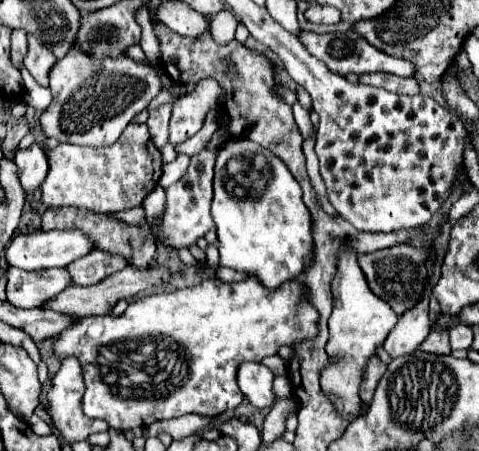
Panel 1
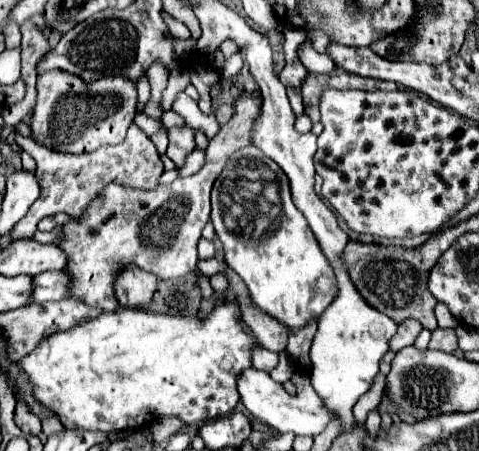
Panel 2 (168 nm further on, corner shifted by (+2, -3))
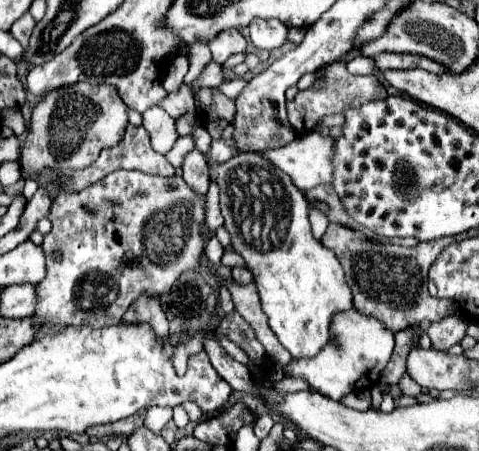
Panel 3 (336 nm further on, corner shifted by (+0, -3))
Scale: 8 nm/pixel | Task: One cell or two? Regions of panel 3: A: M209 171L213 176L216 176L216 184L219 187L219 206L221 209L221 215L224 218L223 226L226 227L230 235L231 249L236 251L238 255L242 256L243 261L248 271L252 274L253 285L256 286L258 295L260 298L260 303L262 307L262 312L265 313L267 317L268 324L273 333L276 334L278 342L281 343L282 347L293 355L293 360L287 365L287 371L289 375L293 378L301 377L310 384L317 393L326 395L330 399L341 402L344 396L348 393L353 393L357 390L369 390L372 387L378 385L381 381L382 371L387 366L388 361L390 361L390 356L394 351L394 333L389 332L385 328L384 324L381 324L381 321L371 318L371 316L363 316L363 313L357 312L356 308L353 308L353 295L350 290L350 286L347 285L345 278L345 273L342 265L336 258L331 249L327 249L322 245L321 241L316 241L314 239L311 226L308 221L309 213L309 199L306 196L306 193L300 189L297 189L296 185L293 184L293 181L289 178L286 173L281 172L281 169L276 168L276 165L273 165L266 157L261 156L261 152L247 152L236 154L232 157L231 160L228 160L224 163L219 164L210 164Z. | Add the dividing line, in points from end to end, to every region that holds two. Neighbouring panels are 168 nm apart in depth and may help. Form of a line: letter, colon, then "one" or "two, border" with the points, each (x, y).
A: two, border (352, 308), (338, 311), (330, 319), (330, 341), (318, 352), (313, 356), (293, 359)

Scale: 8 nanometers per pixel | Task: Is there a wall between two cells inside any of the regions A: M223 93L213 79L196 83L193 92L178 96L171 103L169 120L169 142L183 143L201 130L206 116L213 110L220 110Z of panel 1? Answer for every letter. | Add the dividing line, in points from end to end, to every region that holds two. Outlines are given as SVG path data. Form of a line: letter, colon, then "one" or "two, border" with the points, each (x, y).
A: one

